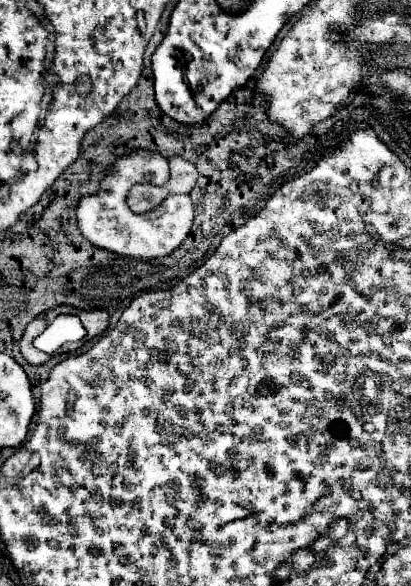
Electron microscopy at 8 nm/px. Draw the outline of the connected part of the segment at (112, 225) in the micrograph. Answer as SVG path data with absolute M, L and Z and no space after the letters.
M136 150L130 156L118 158L112 170L114 172L100 182L100 192L92 196L84 196L76 208L78 226L84 238L90 240L98 248L124 254L130 258L140 258L140 260L150 260L150 258L172 254L186 240L192 228L194 208L192 208L190 196L186 194L168 196L158 208L146 214L134 214L124 200L124 190L130 190L130 186L134 184L148 182L148 184L158 186L158 182L166 182L170 176L168 160L154 152Z

